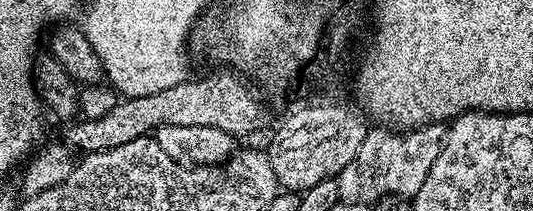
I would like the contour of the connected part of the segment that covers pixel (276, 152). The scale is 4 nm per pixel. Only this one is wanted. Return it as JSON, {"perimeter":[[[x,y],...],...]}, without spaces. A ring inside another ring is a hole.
{"perimeter":[[[320,103],[298,107],[292,115],[287,116],[286,120],[279,124],[276,130],[278,132],[274,134],[273,141],[267,145],[271,170],[275,170],[277,183],[284,191],[300,194],[311,186],[316,186],[318,182],[336,178],[343,170],[343,166],[353,161],[359,146],[363,146],[367,120],[356,107],[348,103]]]}

